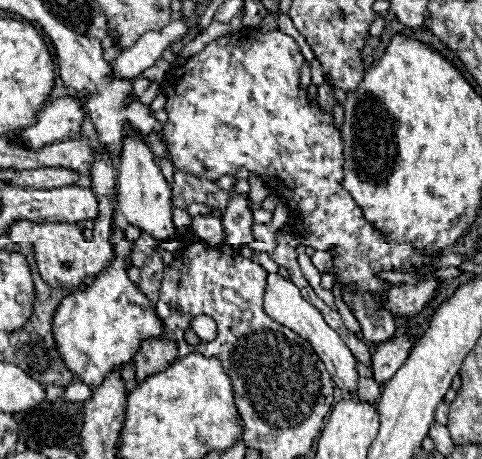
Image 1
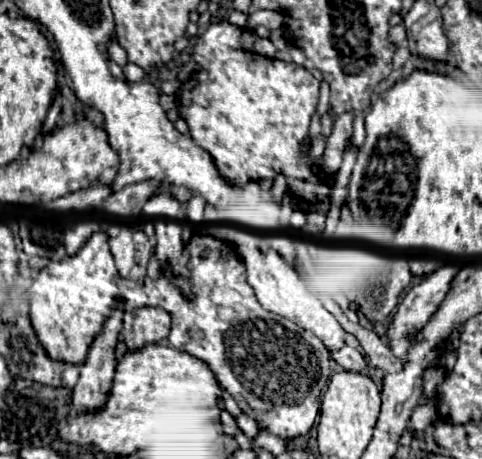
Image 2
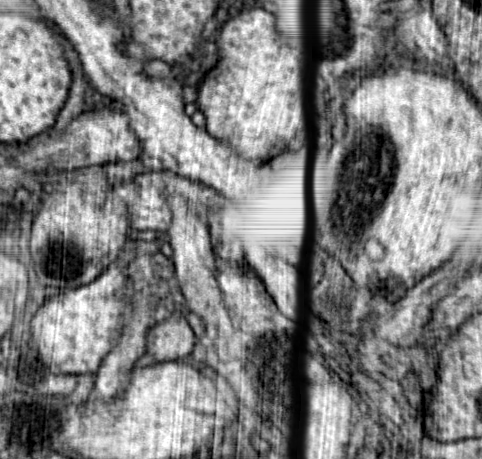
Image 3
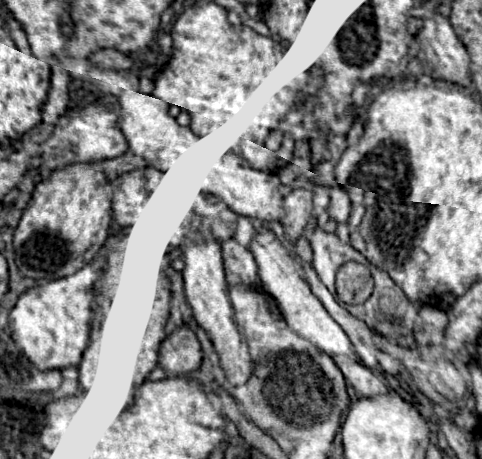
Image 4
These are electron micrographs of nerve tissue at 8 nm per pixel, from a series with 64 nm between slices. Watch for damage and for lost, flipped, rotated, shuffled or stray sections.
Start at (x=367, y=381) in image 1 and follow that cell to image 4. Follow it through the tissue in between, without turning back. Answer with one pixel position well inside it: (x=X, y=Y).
(x=367, y=383)

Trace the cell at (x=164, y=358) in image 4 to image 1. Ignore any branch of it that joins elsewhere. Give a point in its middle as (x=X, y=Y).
(x=156, y=355)

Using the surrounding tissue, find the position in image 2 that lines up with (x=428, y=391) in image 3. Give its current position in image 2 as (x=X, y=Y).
(x=444, y=370)

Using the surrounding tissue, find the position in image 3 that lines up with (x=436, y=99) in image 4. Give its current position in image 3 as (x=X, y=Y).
(x=417, y=91)

